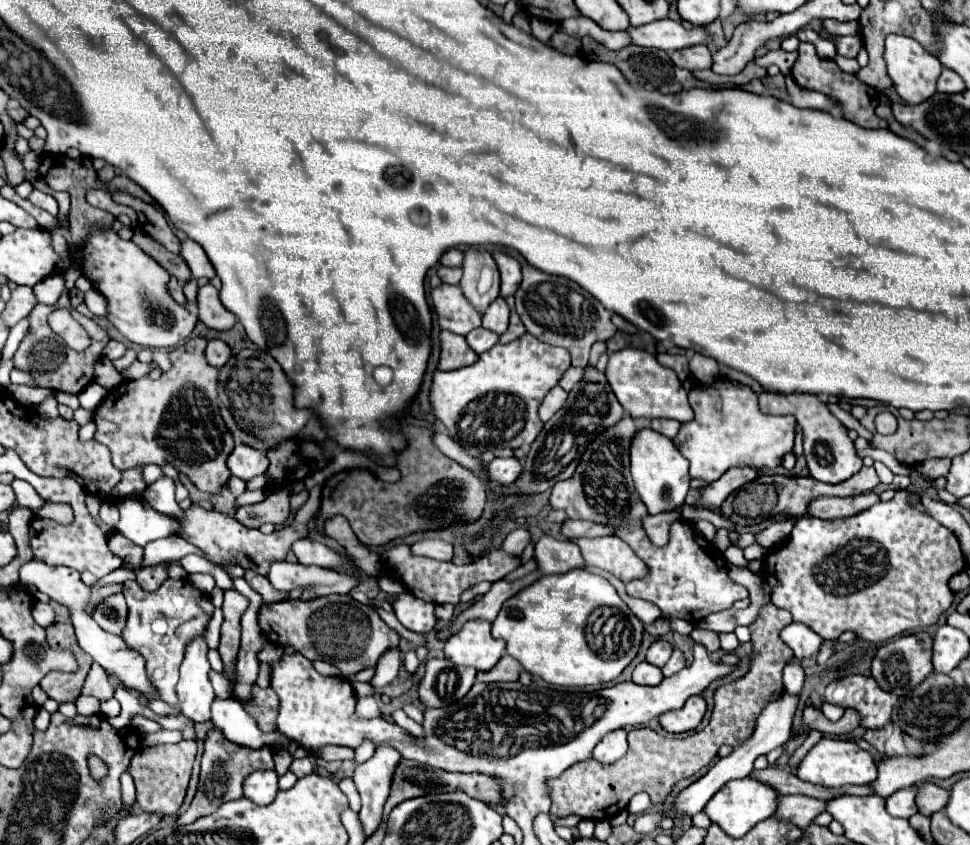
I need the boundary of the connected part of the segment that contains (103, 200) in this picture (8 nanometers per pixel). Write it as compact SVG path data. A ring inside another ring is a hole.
M89 190L86 194L86 200L93 207L111 212L115 218L117 218L119 214L127 214L127 216L131 216L131 218L135 218L135 216L137 216L133 208L129 208L129 206L121 206L121 204L113 202L111 194L109 194L109 192L105 192L105 190Z

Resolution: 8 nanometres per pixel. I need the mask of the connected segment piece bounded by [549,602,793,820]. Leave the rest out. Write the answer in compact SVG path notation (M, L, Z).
M771 602L765 604L755 622L749 626L755 648L751 668L743 678L717 688L711 722L703 730L687 738L663 738L651 728L633 728L629 732L629 750L615 764L601 766L601 762L589 758L573 764L553 782L549 782L551 816L565 818L569 814L577 814L581 818L609 820L617 812L625 810L629 800L639 792L647 792L653 804L663 804L679 780L691 778L717 756L719 746L725 742L729 742L729 746L737 746L739 742L747 740L763 706L783 694L781 670L793 660L793 650L781 640L779 634L791 622L793 618L787 610L781 610Z

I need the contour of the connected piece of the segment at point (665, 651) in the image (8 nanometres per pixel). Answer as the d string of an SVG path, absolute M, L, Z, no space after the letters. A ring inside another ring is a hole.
M659 638L657 642L651 644L651 648L649 648L649 652L647 652L647 662L661 668L661 666L665 666L665 662L669 660L671 652L673 652L673 646L671 646L669 642L665 642L665 640Z

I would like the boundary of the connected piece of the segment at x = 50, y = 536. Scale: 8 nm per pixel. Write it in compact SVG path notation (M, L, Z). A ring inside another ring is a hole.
M31 476L31 478L33 478L31 480L33 486L61 486L65 490L69 490L69 504L73 506L73 514L75 514L75 520L71 524L59 524L55 520L39 520L39 518L35 518L31 522L29 542L31 542L35 558L43 560L49 566L69 566L79 572L89 570L97 576L97 580L101 580L105 574L123 566L123 560L109 550L107 538L103 536L103 532L97 528L97 524L89 516L89 512L85 508L85 492L73 478L63 478L63 480L37 478L37 476Z

